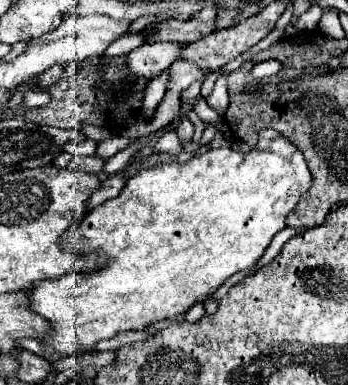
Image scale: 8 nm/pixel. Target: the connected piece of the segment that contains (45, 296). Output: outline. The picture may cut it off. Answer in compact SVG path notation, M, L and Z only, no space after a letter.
M273 128L259 130L259 142L249 152L239 152L239 150L233 150L233 148L211 148L205 154L193 156L189 162L183 162L183 164L171 162L171 164L161 164L161 166L153 166L153 168L137 172L133 178L127 180L127 184L119 192L119 196L115 196L113 200L93 208L83 218L83 222L77 226L77 232L81 234L81 240L85 240L85 242L79 242L79 236L75 236L75 226L65 230L61 234L61 238L59 238L59 244L65 250L71 250L71 252L95 250L95 252L99 252L97 268L95 270L85 270L85 272L71 272L71 274L61 276L59 280L41 280L41 284L33 286L33 292L31 292L31 308L33 308L33 312L45 316L47 320L51 320L55 324L55 334L45 338L47 352L55 350L55 352L59 352L63 356L69 356L69 354L77 354L79 350L95 350L95 344L99 340L111 338L117 332L143 330L145 326L151 326L153 322L159 322L159 320L165 320L165 318L175 318L175 316L187 312L195 304L197 298L201 298L201 296L205 296L209 292L215 292L217 286L223 284L229 276L233 276L235 272L241 272L241 270L249 270L263 256L263 252L269 246L271 238L279 230L285 228L285 218L297 208L299 198L311 188L311 180L313 180L313 176L311 176L311 170L309 170L309 166L307 166L307 162L303 158L303 152L297 148L295 142L291 142L287 136L283 136L281 132L277 132Z

